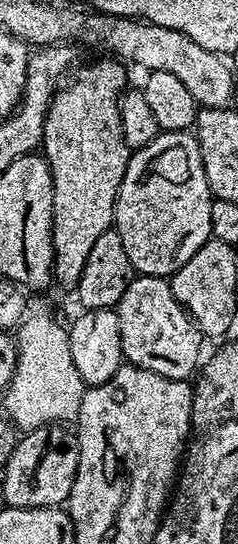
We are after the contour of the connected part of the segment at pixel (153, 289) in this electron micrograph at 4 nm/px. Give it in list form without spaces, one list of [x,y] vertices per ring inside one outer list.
[[[148,274],[132,277],[129,288],[125,288],[125,296],[121,296],[117,313],[123,357],[130,365],[140,366],[157,376],[180,380],[190,379],[196,373],[205,339],[190,314],[173,296],[168,279]]]

